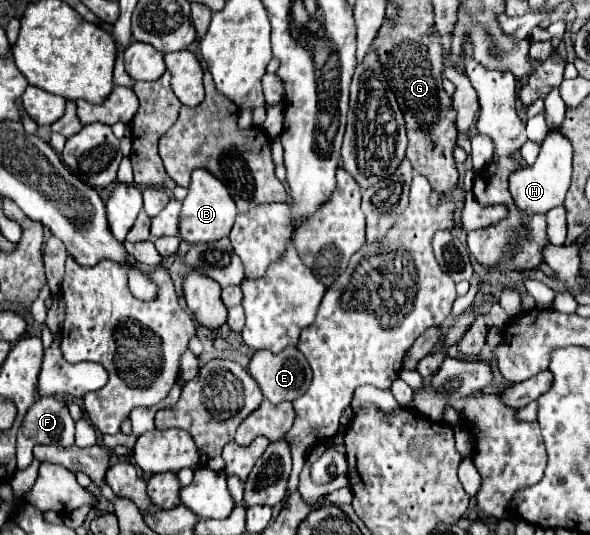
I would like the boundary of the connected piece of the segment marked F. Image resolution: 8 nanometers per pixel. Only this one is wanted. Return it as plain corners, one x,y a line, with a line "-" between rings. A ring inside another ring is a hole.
38,398
26,412
16,446
20,470
32,462
32,448
36,444
74,444
74,420
66,402
56,398

